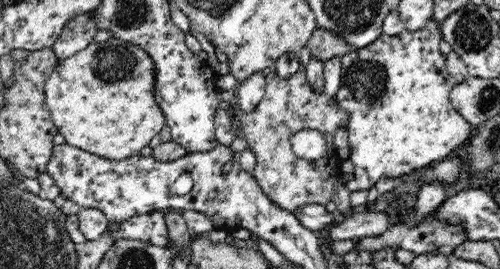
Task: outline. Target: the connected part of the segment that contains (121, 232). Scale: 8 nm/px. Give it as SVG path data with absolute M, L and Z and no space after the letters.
M151 211L133 216L121 223L112 235L115 239L141 239L161 247L167 246L170 237L164 221L163 211Z

